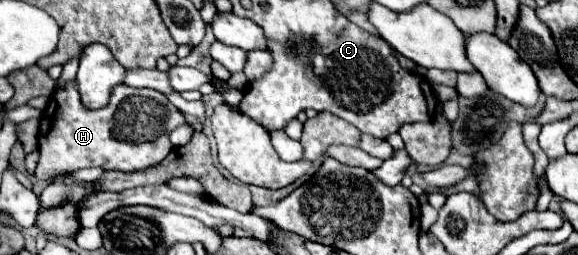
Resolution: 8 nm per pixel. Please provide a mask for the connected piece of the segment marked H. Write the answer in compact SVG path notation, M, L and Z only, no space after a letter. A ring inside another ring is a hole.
M66 81L52 93L50 103L40 117L40 161L36 177L40 181L52 181L54 177L68 175L84 167L118 171L142 171L154 167L170 153L172 143L168 135L180 123L186 123L184 115L172 107L168 99L152 99L150 89L116 85L110 91L106 107L86 109L80 101L76 81Z

